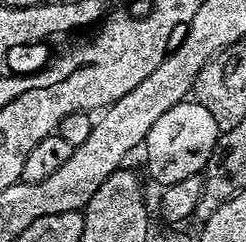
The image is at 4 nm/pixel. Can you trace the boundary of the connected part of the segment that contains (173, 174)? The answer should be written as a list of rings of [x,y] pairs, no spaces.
[[[184,100],[169,108],[169,112],[165,112],[165,116],[161,116],[157,124],[149,128],[145,143],[147,170],[152,180],[159,182],[160,187],[165,187],[177,184],[177,180],[185,180],[185,176],[202,175],[209,156],[215,153],[215,143],[219,140],[221,125],[218,120],[216,111],[198,100]]]

